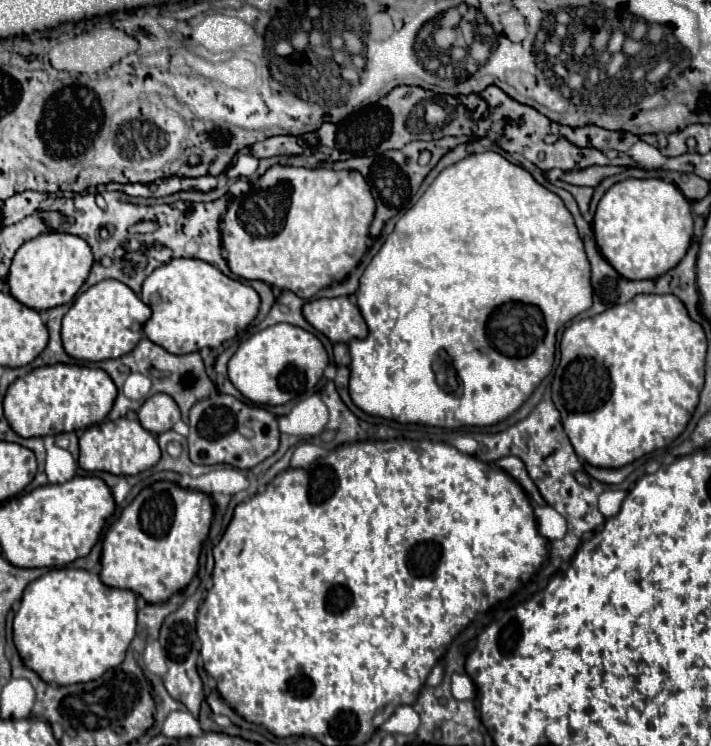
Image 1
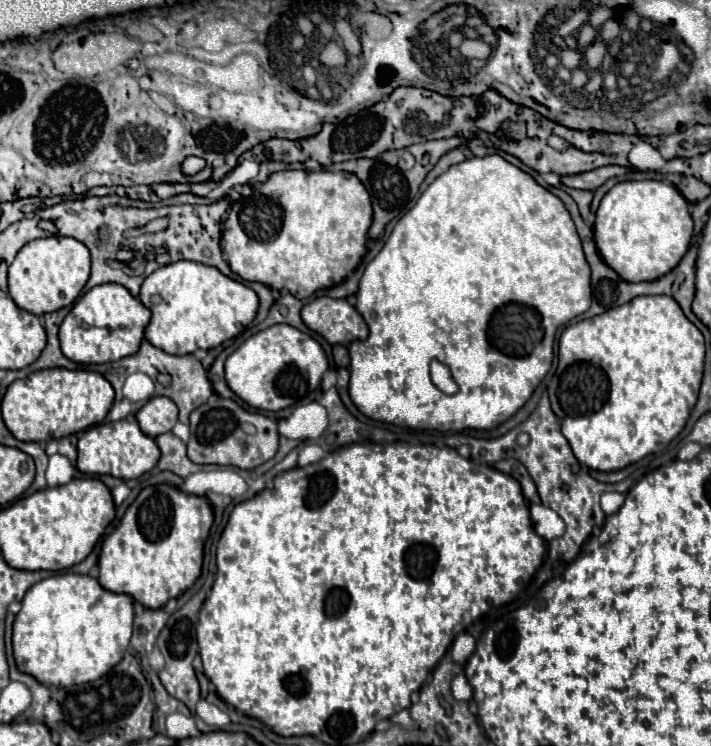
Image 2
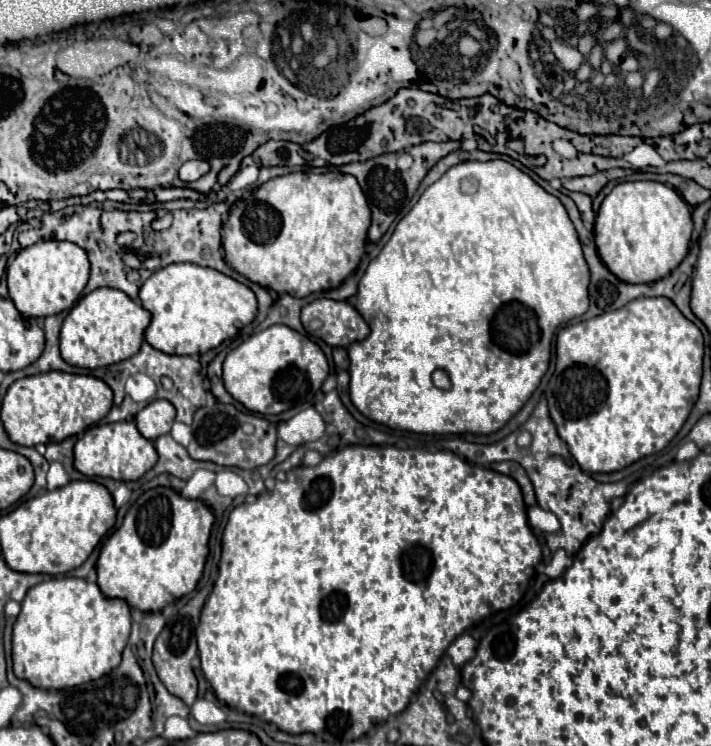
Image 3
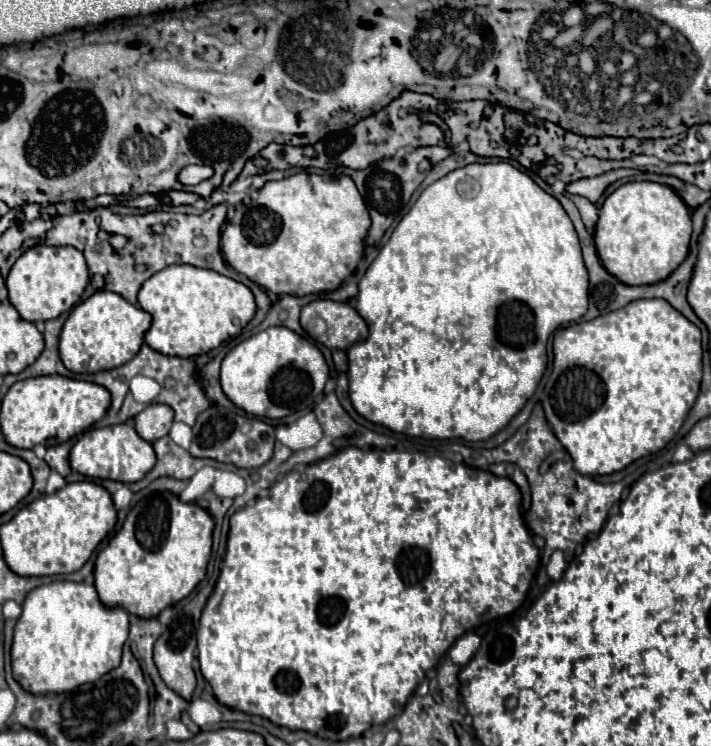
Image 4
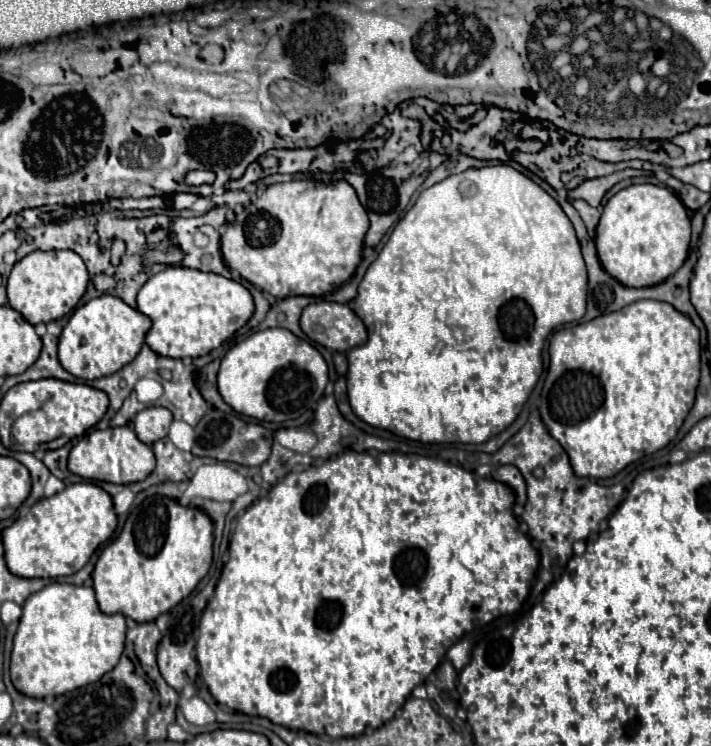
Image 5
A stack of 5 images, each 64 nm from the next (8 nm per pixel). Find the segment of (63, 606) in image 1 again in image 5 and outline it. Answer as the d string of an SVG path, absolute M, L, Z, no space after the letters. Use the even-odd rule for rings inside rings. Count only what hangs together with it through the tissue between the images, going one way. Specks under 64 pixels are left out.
M48 584L22 606L22 618L12 648L12 684L30 698L60 696L100 680L120 660L126 636L126 618L102 614L94 590L72 584Z

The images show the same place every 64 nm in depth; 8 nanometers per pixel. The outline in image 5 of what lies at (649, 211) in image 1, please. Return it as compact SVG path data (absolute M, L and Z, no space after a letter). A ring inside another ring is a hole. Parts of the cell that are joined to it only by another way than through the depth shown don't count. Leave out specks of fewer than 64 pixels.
M632 184L614 194L604 206L596 228L596 250L604 270L632 288L656 286L672 276L686 260L690 218L678 196L663 185Z

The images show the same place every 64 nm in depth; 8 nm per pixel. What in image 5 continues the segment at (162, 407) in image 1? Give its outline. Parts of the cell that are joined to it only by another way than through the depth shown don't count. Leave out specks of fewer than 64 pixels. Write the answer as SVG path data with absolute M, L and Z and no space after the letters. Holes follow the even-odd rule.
M152 406L138 412L134 418L134 432L148 446L164 438L170 426L172 426L172 412L168 412L166 408Z

